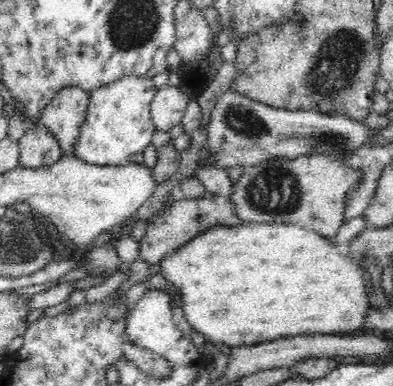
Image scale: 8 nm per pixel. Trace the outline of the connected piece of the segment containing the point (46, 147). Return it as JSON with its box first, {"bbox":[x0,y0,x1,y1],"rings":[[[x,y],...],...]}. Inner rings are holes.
{"bbox":[18,126,64,168],"rings":[[[29,126],[18,140],[19,165],[25,168],[41,168],[59,160],[64,154],[58,140],[44,126]]]}

